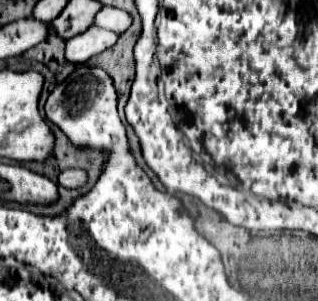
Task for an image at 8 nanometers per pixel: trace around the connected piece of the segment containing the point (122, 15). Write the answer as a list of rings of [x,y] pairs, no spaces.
[[[103,6],[101,12],[97,12],[97,16],[93,18],[93,26],[123,34],[131,26],[131,16],[127,12],[123,12],[123,10],[119,10],[119,8]]]

